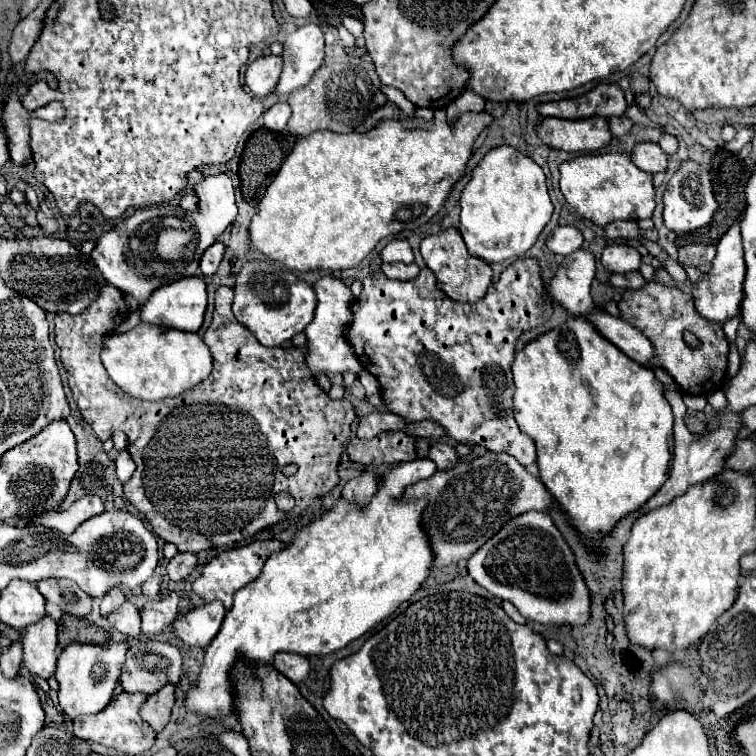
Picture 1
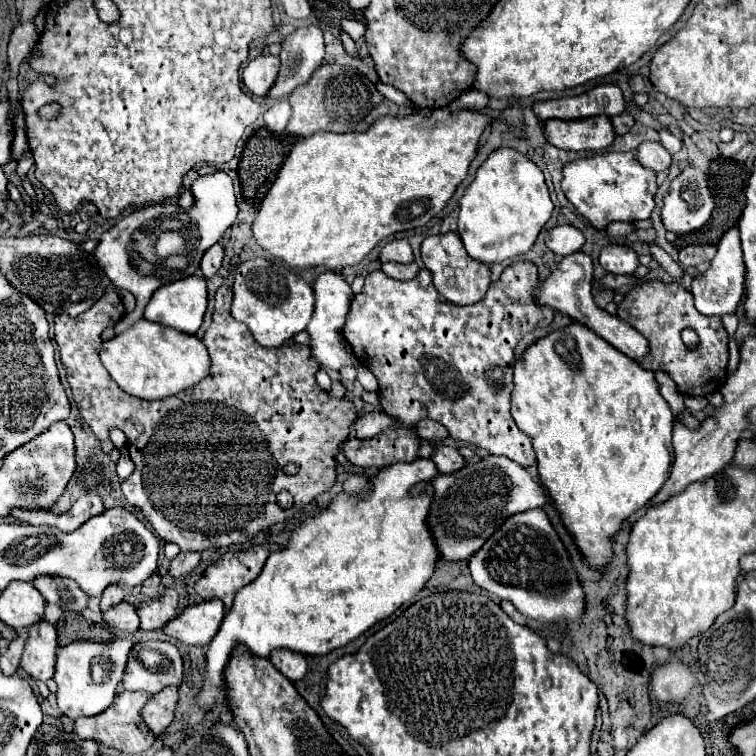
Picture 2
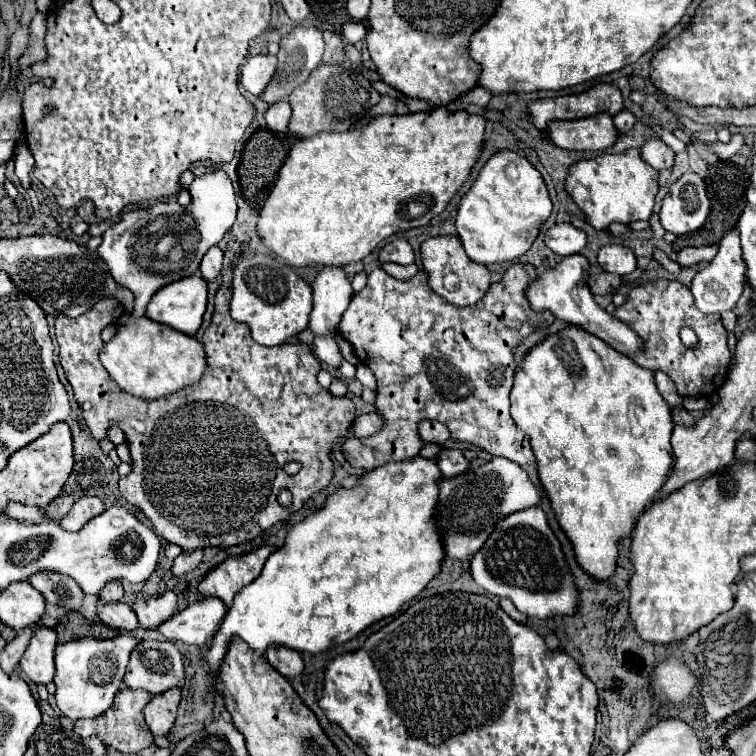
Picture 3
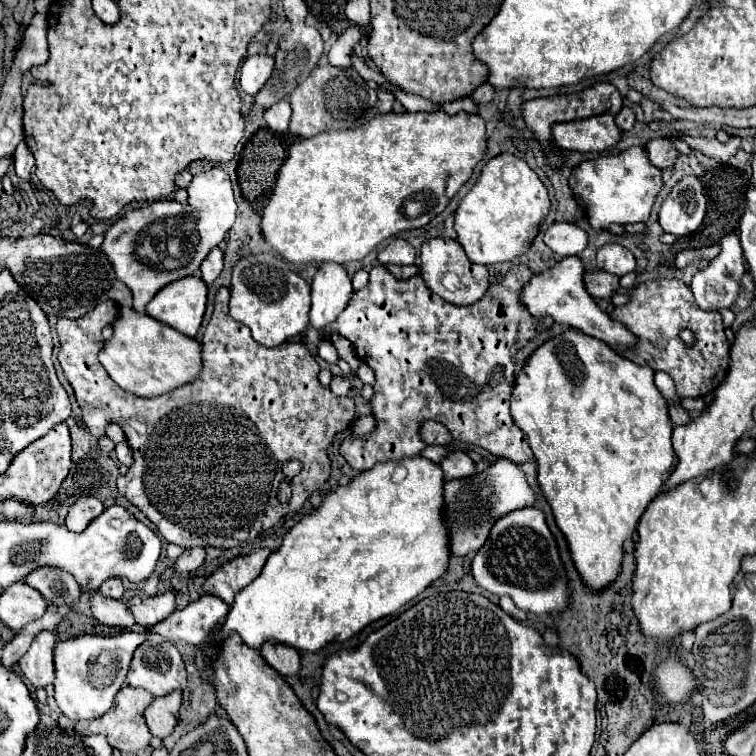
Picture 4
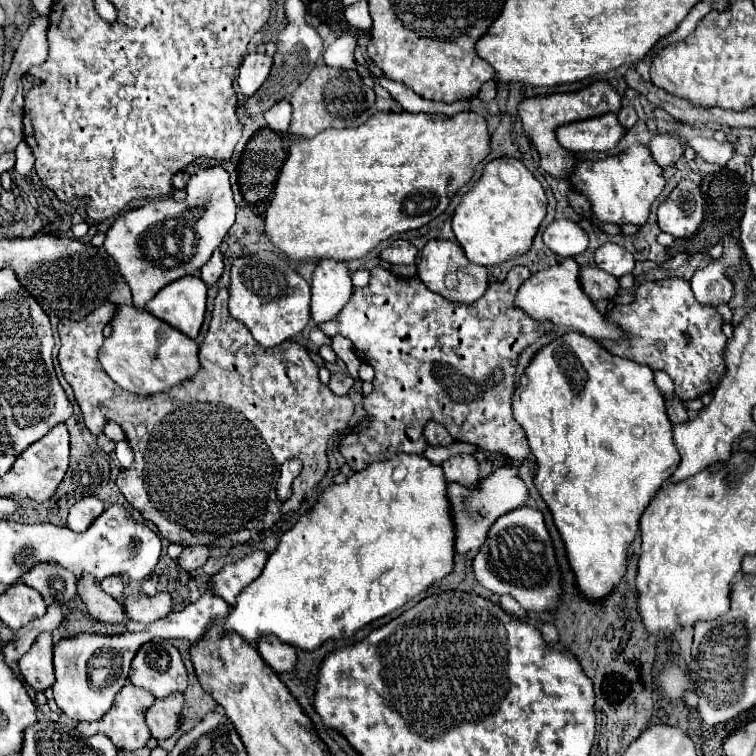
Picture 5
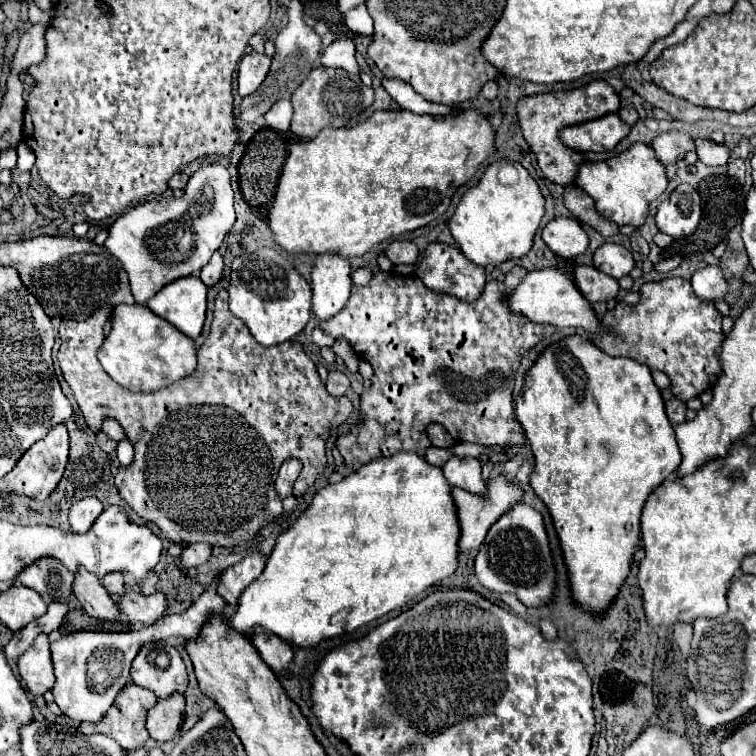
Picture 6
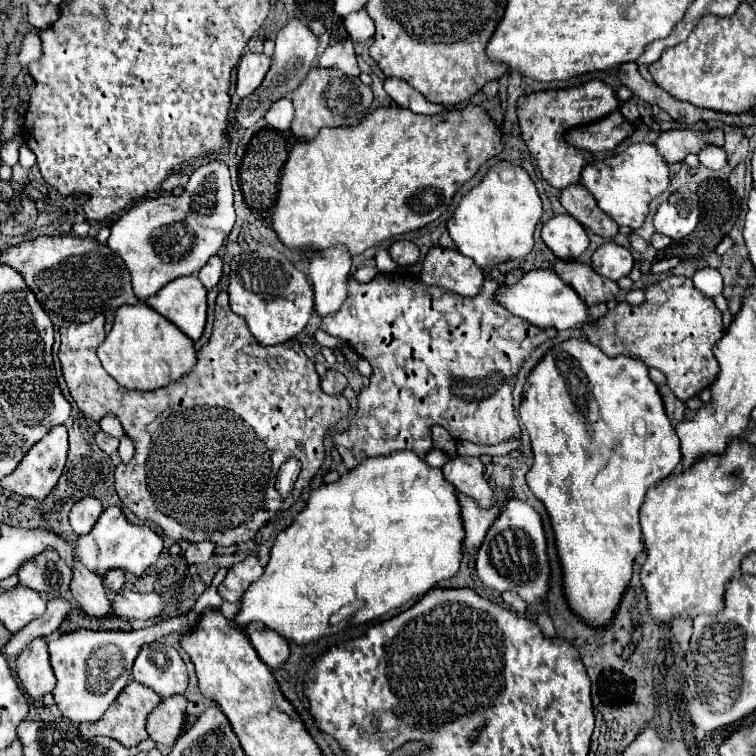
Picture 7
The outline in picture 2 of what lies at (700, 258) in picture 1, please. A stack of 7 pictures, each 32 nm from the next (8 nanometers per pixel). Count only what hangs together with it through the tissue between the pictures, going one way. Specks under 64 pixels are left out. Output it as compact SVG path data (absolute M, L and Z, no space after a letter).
M690 244L690 246L684 246L680 250L680 256L678 256L678 262L680 266L702 266L706 262L710 262L716 254L716 246L698 246L698 244Z

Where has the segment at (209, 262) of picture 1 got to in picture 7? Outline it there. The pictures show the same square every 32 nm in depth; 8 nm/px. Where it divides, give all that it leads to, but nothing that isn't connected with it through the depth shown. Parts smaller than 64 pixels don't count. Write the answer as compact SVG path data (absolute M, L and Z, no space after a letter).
M216 254L216 256L212 256L212 258L208 260L208 264L200 270L198 278L202 280L202 284L204 284L208 290L212 290L212 288L220 282L220 276L222 276L222 258Z

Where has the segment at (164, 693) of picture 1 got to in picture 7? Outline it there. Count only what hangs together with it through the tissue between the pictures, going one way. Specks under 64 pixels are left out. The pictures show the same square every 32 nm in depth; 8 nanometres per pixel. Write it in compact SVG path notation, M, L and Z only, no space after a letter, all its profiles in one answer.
M170 696L164 698L148 716L146 730L154 742L172 744L178 734L182 732L186 716L186 698L184 696Z

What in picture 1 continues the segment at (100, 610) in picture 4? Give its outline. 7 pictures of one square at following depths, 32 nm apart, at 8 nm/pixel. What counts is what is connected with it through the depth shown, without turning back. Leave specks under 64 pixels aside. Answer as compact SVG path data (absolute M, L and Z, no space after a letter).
M124 602L120 610L112 612L112 616L108 616L108 622L120 634L130 636L130 638L138 638L142 634L142 630L140 630L140 618L142 618L140 616L140 608L136 608L132 602Z

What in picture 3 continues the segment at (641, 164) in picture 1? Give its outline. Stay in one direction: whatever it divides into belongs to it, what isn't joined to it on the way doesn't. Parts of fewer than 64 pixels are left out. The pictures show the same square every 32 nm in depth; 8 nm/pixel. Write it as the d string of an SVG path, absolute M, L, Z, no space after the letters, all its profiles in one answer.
M648 140L640 148L642 160L654 170L666 170L674 164L674 152L662 140Z

